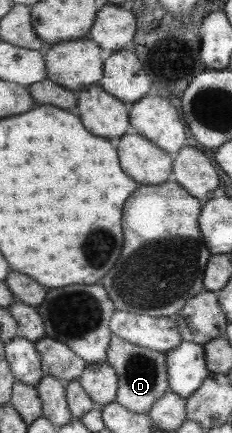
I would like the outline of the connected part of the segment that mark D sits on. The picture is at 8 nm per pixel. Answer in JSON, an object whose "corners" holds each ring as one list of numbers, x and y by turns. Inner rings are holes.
{"corners":[[111,333,107,345,105,362,115,371,117,389,115,403,127,411,143,414,168,391,166,360,164,353,129,344,123,338]]}

